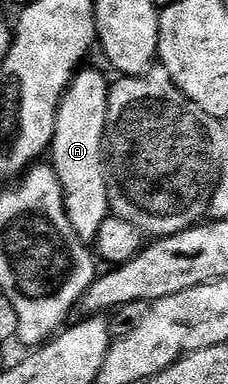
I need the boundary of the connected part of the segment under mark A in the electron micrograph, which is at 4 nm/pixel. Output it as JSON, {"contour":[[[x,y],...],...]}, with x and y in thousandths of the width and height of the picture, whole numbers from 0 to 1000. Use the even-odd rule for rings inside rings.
{"contour":[[[351,177],[311,208],[311,224],[276,240],[215,391],[215,427],[237,435],[276,490],[285,549],[303,560],[303,581],[320,581],[320,602],[338,602],[368,633],[399,633],[443,602],[443,581],[461,581],[487,555],[452,404],[487,221],[443,182],[382,177]]]}

